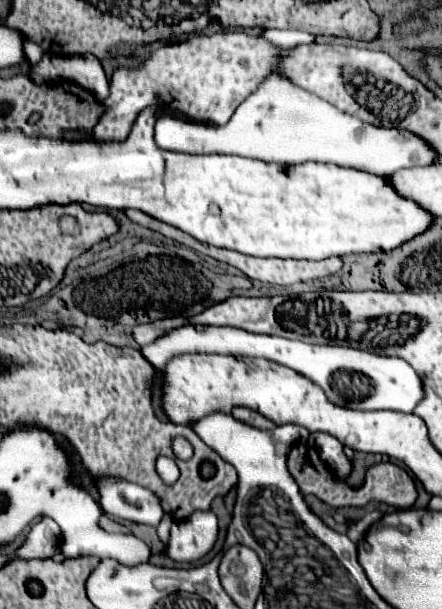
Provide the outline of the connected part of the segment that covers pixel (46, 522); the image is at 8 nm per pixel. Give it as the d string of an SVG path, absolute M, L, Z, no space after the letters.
M42 517L40 523L32 527L32 531L28 533L28 539L16 551L16 555L24 561L52 557L54 553L58 553L58 539L60 539L58 525L52 519Z

